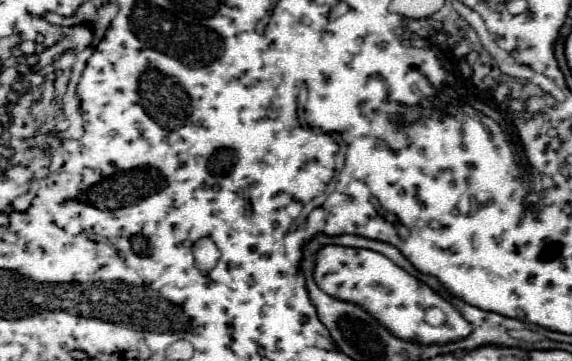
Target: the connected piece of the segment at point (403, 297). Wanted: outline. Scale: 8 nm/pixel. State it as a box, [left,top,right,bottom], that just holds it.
[313,244,471,344]

